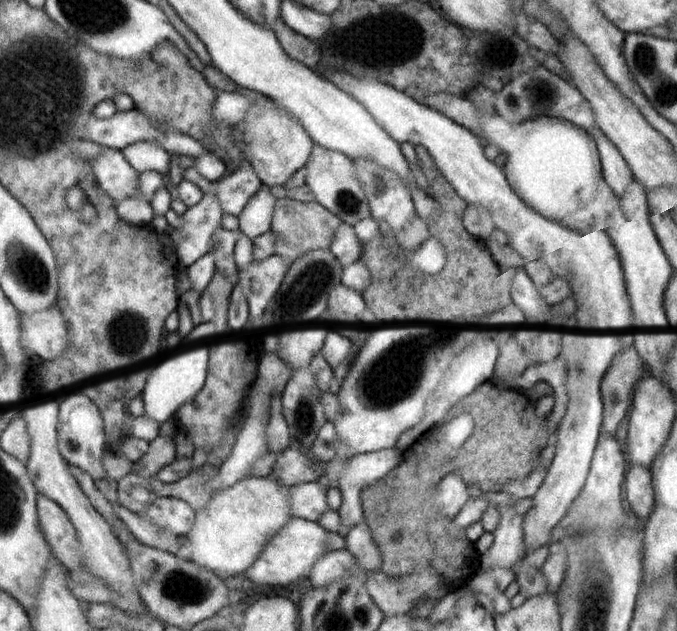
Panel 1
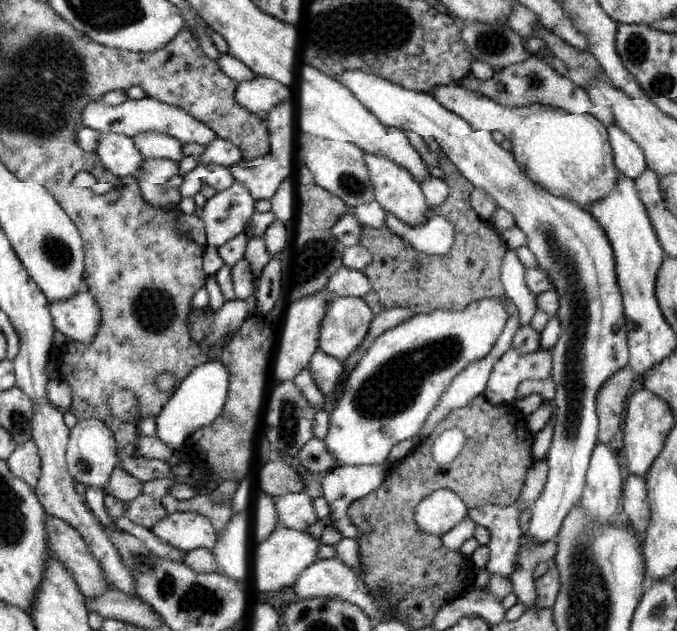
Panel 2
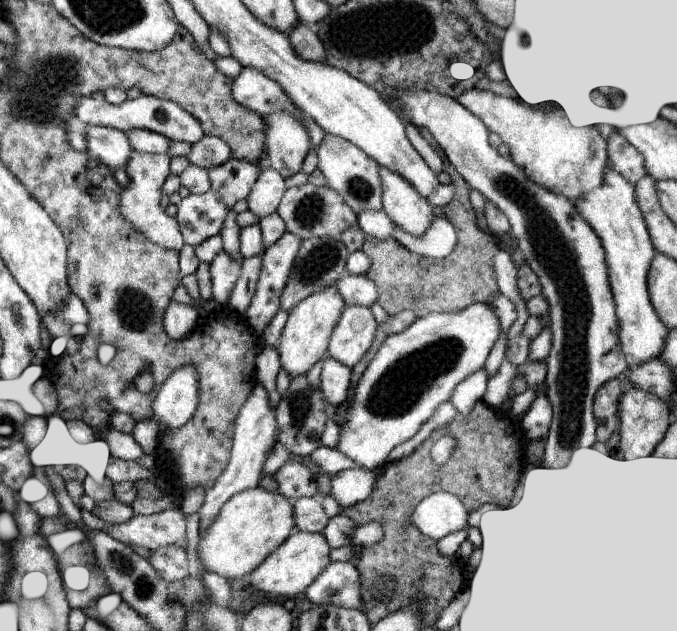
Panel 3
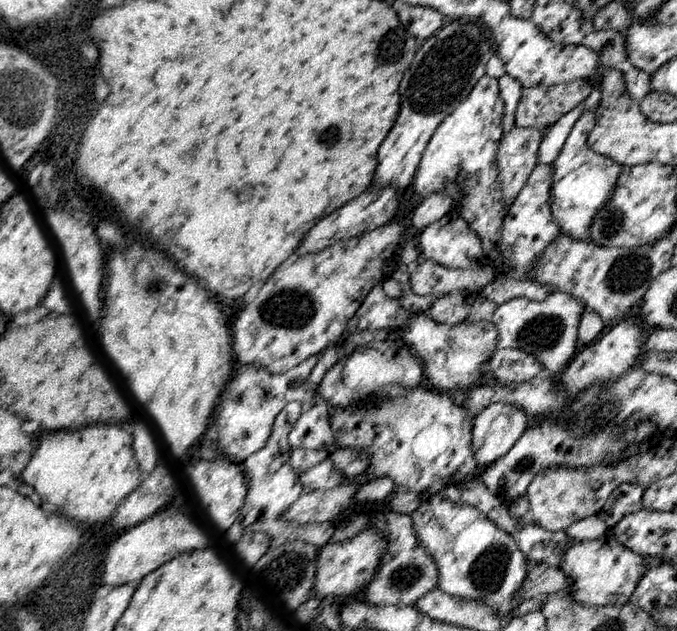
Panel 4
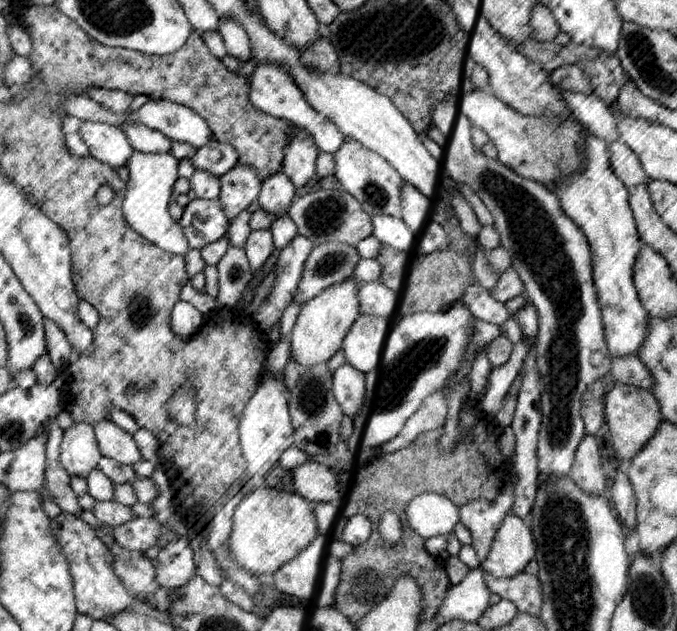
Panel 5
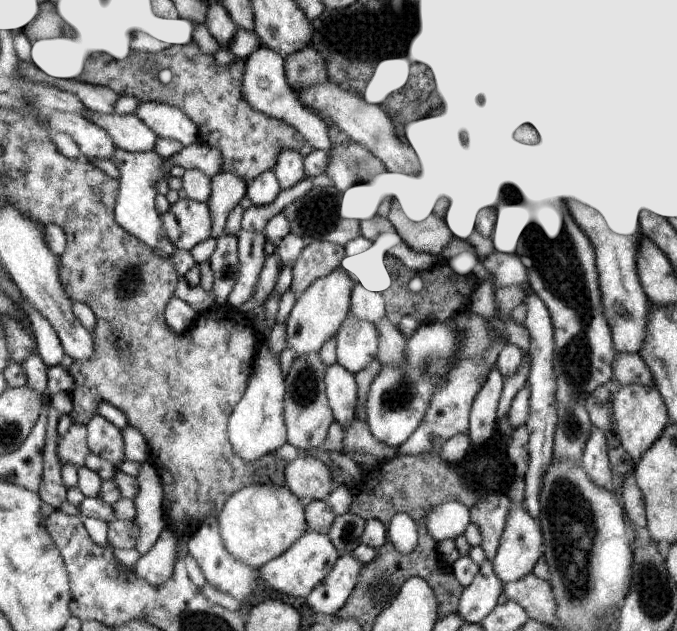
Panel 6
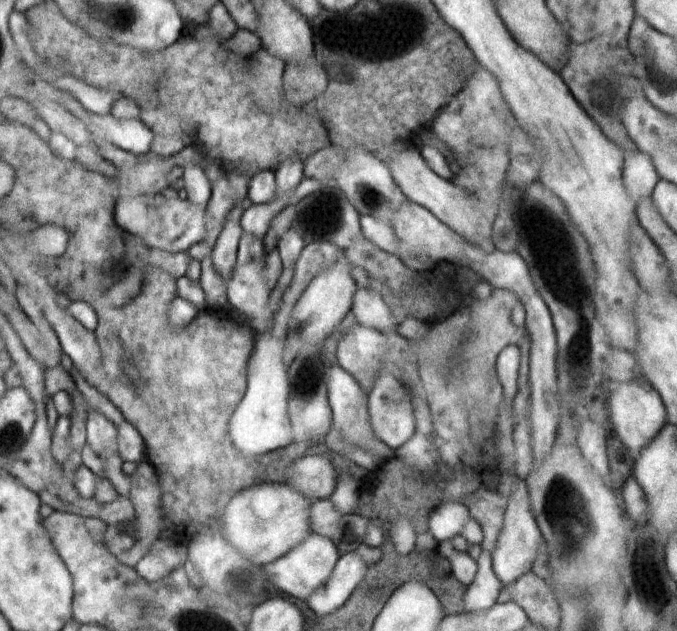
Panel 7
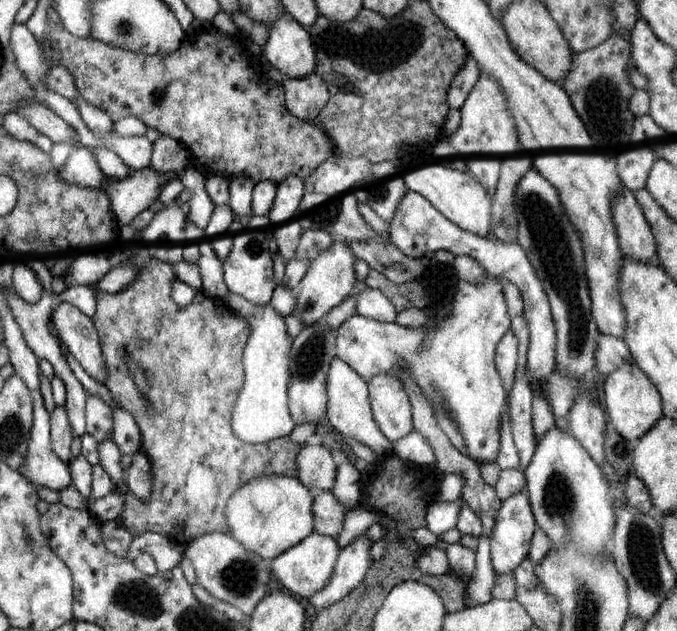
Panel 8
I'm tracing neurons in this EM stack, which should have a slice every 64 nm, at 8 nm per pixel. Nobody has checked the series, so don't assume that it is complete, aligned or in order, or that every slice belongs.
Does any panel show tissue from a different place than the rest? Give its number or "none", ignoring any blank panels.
4

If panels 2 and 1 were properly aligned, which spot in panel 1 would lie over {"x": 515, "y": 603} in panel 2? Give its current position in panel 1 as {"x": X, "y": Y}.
{"x": 519, "y": 590}

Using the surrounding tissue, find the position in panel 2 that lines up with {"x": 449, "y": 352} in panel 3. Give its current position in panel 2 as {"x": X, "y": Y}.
{"x": 449, "y": 350}

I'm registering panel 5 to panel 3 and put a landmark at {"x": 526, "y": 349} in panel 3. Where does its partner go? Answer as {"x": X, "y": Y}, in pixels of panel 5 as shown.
{"x": 514, "y": 346}

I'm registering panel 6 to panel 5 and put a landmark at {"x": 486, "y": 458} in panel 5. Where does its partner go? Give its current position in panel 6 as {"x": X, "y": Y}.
{"x": 497, "y": 461}

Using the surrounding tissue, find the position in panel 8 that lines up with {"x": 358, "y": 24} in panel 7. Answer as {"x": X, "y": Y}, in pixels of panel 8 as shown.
{"x": 360, "y": 34}

